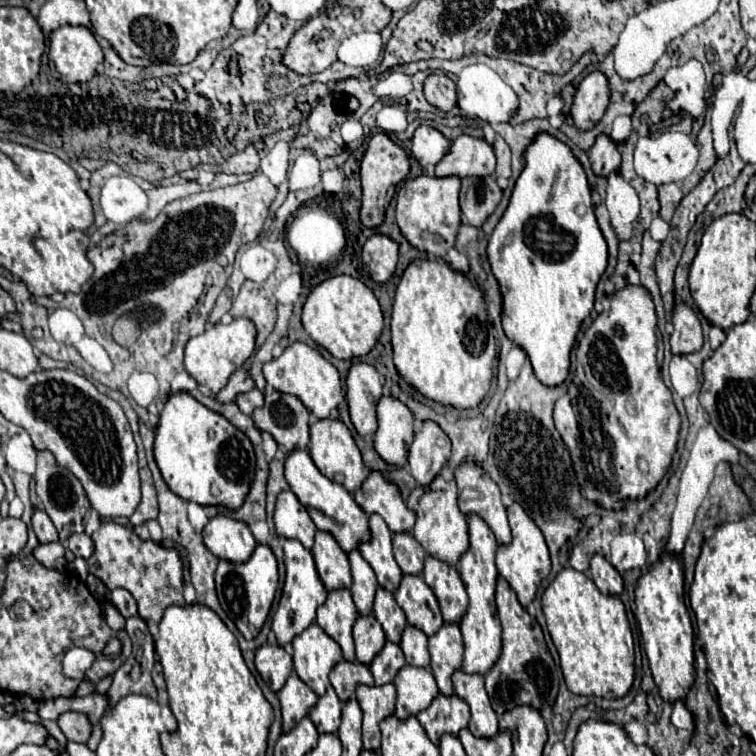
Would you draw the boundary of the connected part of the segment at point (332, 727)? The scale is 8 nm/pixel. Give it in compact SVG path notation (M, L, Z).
M328 687L326 693L318 697L316 705L310 709L308 715L320 733L328 733L328 731L334 733L340 725L340 709L342 709L342 703L334 687Z

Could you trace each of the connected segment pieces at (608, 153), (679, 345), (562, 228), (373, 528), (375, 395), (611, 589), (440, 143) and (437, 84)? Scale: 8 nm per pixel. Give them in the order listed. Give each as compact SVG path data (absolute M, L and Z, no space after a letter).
M600 133L590 149L590 161L596 175L608 175L620 169L620 151L618 145L610 139L610 135Z
M678 301L674 307L674 333L670 335L672 353L694 353L702 347L702 327L698 315L692 311L690 305L684 301Z
M546 131L536 133L532 143L524 149L524 169L516 179L508 209L490 235L488 261L504 299L502 327L506 335L526 351L542 383L562 383L568 377L570 349L578 327L594 307L594 291L608 265L608 247L596 223L590 185L582 163L566 143Z
M376 513L368 515L368 525L370 525L370 539L360 541L358 549L374 569L380 587L396 591L396 583L400 583L402 571L392 555L392 533L386 521Z
M354 363L346 379L346 401L350 419L358 435L368 437L376 431L376 401L382 395L382 381L376 367Z
M602 555L592 557L590 573L592 573L592 579L594 579L596 587L604 595L620 595L622 593L622 577Z
M420 125L412 137L412 155L420 161L422 167L432 169L448 151L450 141L434 127Z
M432 73L424 81L424 95L440 111L450 111L456 105L456 85L444 73Z

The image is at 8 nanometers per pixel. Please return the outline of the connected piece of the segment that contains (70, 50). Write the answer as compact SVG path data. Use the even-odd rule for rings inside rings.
M72 25L58 27L56 31L50 33L50 53L48 53L48 57L56 65L58 79L64 81L64 83L78 83L78 81L92 79L96 69L98 69L98 65L104 59L102 47L98 45L98 41L90 33L90 29L86 29L86 27L72 27Z

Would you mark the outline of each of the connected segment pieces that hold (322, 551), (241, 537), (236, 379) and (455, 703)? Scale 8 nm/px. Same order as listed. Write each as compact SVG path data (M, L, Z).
M326 531L316 533L312 555L316 561L318 575L328 591L336 587L350 587L352 575L348 555L342 551L338 541L330 533Z
M216 515L202 529L206 547L220 559L242 563L252 555L256 541L250 527L244 521Z
M236 369L230 379L228 379L228 385L216 395L216 399L220 403L228 403L228 401L234 401L238 393L248 393L250 389L254 389L256 383L254 379L248 375L246 369Z
M454 693L450 697L438 695L416 717L422 723L422 727L428 733L428 737L438 745L438 741L440 741L440 737L444 733L458 735L458 731L468 725L468 715L470 715L468 703Z

